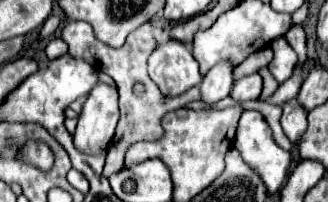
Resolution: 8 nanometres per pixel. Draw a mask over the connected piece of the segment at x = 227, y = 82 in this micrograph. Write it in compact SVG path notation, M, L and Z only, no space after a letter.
M220 62L204 76L202 88L200 88L200 96L202 96L200 100L204 104L216 104L230 94L232 70L234 68L228 62Z

